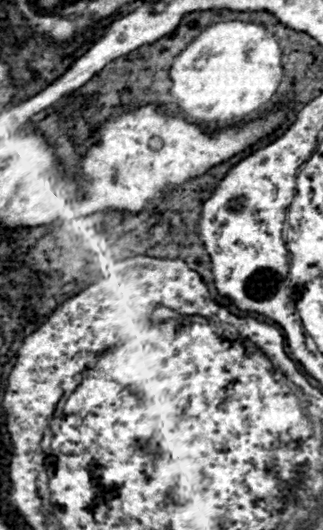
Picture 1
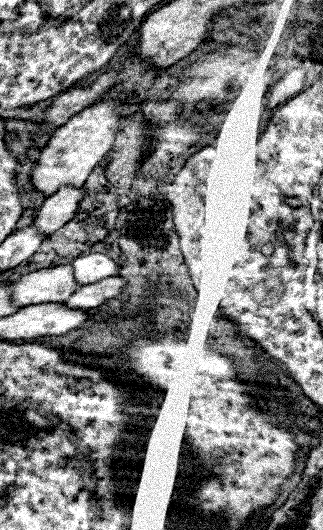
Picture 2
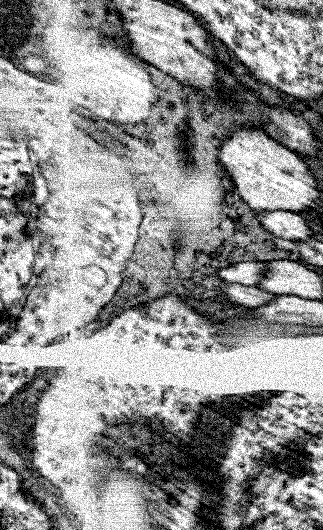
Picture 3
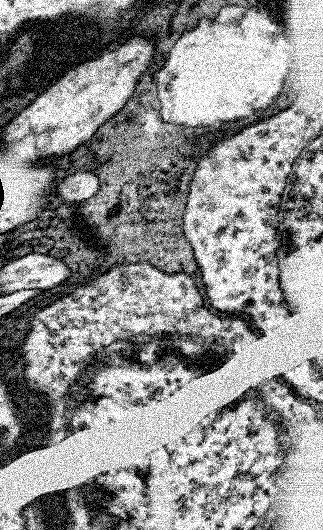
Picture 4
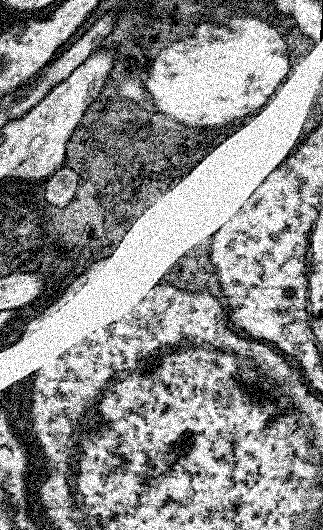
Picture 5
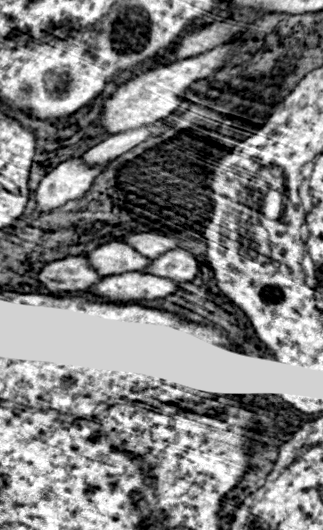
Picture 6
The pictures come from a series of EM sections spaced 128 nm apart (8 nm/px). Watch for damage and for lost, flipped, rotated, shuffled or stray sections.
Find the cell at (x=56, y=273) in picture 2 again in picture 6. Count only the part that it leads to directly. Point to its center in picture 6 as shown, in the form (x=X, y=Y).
(x=115, y=256)

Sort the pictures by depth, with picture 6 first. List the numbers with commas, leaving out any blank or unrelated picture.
6, 2, 3, 4, 5, 1

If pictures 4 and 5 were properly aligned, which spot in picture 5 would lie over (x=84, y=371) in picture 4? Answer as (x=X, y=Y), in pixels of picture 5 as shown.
(x=110, y=409)

